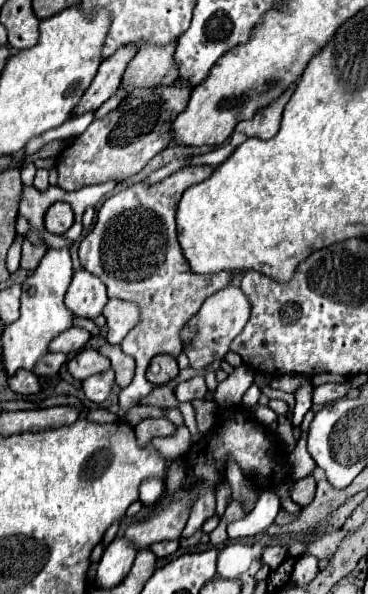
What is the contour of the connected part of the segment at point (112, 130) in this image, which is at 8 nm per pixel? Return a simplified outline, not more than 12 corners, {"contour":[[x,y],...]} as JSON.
{"contour":[[189,82],[137,88],[57,158],[57,186],[125,182],[163,152]]}

